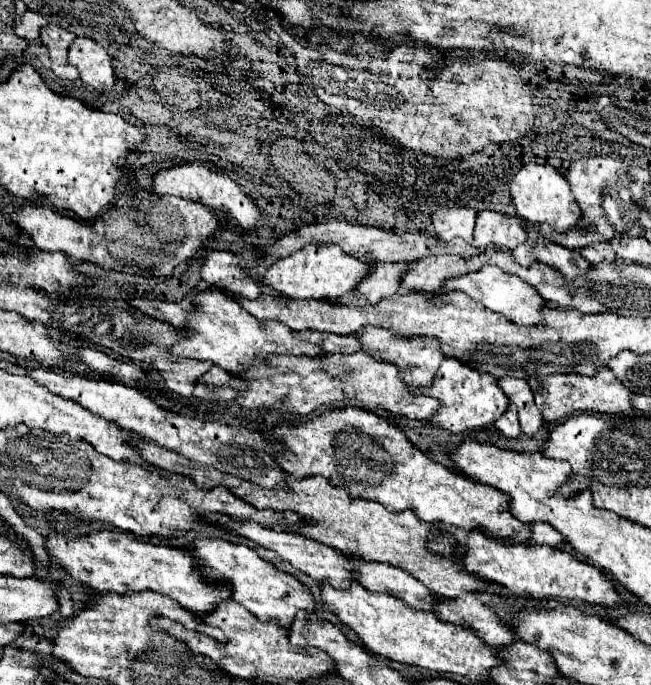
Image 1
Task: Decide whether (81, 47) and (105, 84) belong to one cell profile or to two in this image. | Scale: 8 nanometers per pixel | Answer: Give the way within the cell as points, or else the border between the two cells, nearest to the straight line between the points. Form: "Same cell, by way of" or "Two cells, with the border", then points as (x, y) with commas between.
Same cell, by way of (86, 52)

